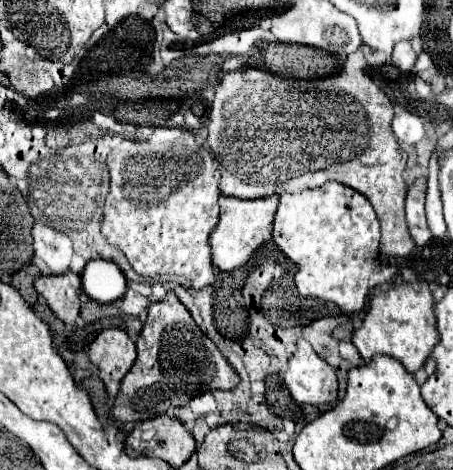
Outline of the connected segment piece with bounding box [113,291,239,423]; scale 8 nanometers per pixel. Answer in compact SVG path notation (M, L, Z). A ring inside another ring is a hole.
M173 291L161 303L151 303L147 321L137 339L137 361L123 377L115 399L113 417L119 423L139 423L163 415L169 407L181 407L193 397L215 391L233 389L239 383L237 373L229 367L215 343L203 335L189 311Z

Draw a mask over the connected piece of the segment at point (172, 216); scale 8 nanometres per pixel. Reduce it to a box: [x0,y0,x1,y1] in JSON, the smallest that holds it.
[101,127,219,291]

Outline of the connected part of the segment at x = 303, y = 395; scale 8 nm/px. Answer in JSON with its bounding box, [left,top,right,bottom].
[283,339,337,405]

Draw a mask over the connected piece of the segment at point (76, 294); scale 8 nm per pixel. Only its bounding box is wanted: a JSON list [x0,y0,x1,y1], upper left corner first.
[35,271,81,327]

